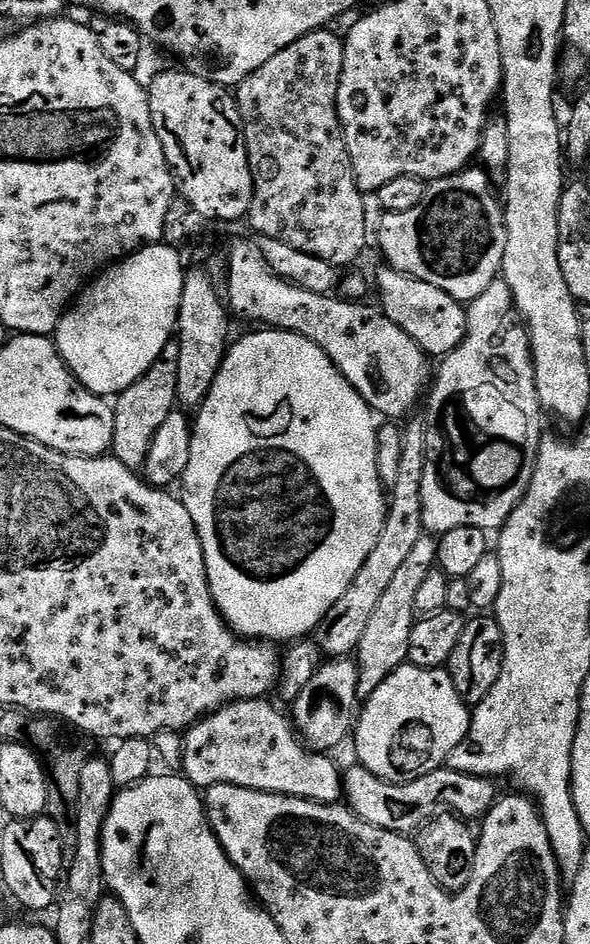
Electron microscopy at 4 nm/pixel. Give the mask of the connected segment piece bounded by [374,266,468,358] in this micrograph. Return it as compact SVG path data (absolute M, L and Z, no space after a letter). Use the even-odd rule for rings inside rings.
M384 266L384 269L374 276L374 288L380 291L379 307L429 357L443 358L460 345L468 333L468 309L461 301L455 300L446 290L438 290L438 286L430 286L430 282L422 282L413 276L405 276L403 272L391 266Z

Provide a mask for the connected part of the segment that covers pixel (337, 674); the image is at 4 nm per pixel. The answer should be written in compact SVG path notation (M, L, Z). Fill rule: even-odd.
M328 658L310 678L302 694L291 701L290 715L301 740L313 752L331 753L344 739L351 737L358 719L358 709L362 698L358 694L358 674L360 666L352 658ZM292 708L292 709L291 709Z

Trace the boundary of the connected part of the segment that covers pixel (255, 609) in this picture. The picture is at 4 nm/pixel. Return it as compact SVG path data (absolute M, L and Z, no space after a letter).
M252 330L249 336L233 343L224 353L224 361L214 378L214 386L205 398L200 417L195 417L190 446L190 466L186 466L182 481L182 499L202 542L206 558L208 581L216 609L232 631L256 642L295 642L311 637L323 625L326 614L346 594L346 586L354 582L354 574L362 570L362 562L370 558L378 534L386 522L388 501L386 485L378 474L378 446L376 445L377 417L372 408L346 382L346 378L330 362L327 354L310 338L302 338L283 330Z

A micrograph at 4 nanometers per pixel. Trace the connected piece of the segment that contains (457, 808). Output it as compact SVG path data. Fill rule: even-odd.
M353 766L342 776L347 807L358 818L370 822L370 826L385 828L401 834L419 833L431 820L438 816L451 814L469 822L479 821L488 815L498 799L498 791L487 776L471 776L456 772L447 766L420 776L417 780L406 780L395 784L378 778L369 768ZM477 819L477 820L476 820Z

